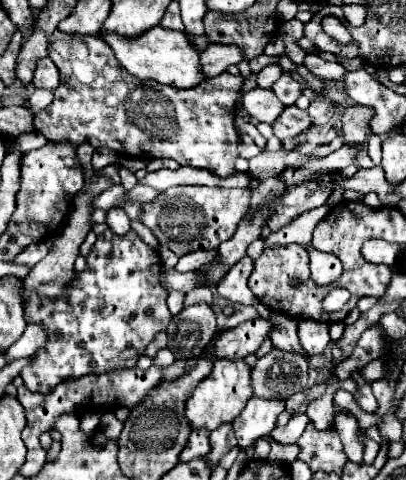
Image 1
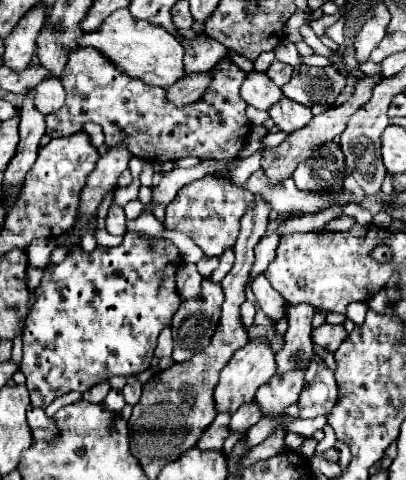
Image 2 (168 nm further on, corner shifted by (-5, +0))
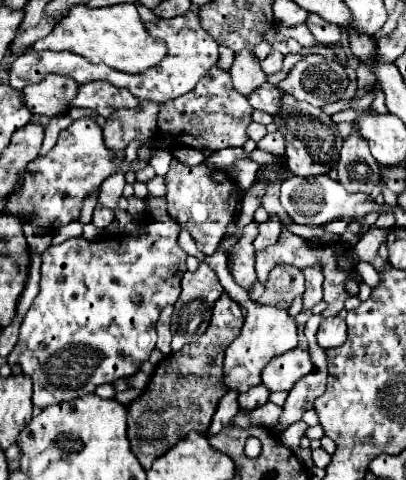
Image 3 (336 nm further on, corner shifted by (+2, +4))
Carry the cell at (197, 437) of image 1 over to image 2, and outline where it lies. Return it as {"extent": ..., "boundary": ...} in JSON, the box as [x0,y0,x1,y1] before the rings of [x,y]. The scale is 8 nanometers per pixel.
{"extent":[197,415,231,451],"boundary":[[[217,415],[215,421],[203,431],[197,449],[199,451],[221,451],[223,449],[223,441],[227,439],[229,431],[227,431],[227,423],[229,423],[231,415]]]}

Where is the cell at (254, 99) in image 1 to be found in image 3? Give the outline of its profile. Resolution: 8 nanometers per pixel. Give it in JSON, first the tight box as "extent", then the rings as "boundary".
{"extent":[230,51,266,95],"boundary":[[[252,51],[234,53],[230,75],[236,91],[240,91],[242,95],[250,95],[252,91],[256,91],[256,87],[260,87],[266,81],[264,71],[260,69],[260,61]]]}

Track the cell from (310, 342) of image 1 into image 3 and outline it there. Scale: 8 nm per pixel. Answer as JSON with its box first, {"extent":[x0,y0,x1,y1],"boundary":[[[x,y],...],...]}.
{"extent":[318,317,346,349],"boundary":[[[326,317],[318,329],[318,343],[326,349],[340,347],[346,341],[346,323],[340,317]]]}

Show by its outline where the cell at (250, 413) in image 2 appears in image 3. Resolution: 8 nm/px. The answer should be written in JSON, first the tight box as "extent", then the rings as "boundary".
{"extent":[240,385,270,411],"boundary":[[[256,385],[256,387],[250,387],[246,393],[240,395],[240,409],[242,411],[252,411],[260,405],[264,405],[270,397],[270,391],[264,387],[264,385]]]}

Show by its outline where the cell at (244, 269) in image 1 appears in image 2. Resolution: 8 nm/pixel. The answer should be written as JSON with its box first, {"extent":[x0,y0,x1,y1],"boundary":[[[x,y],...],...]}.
{"extent":[249,233,279,279],"boundary":[[[267,233],[257,243],[257,247],[255,247],[255,263],[253,263],[251,271],[249,271],[251,279],[261,275],[267,269],[267,265],[271,263],[271,259],[275,257],[275,243],[279,243],[279,235],[277,233]]]}

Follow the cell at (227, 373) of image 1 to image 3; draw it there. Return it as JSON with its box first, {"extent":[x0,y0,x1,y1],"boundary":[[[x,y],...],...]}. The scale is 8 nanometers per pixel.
{"extent":[224,299,298,391],"boundary":[[[248,299],[248,305],[242,305],[246,307],[246,317],[244,317],[244,327],[242,327],[242,333],[238,335],[238,339],[234,339],[228,349],[226,349],[226,359],[224,359],[224,383],[228,389],[232,391],[248,391],[250,387],[254,385],[260,385],[262,379],[262,369],[270,363],[270,359],[274,359],[276,355],[282,355],[290,349],[294,349],[298,345],[298,325],[296,325],[296,319],[288,313],[288,307],[276,307],[276,305],[260,305],[260,303],[254,303]]]}

